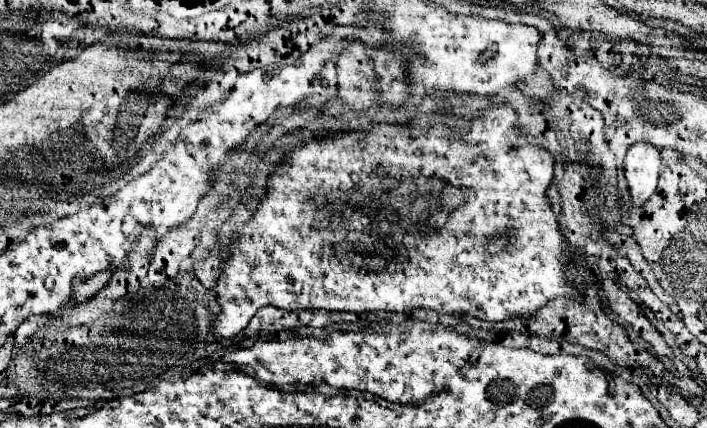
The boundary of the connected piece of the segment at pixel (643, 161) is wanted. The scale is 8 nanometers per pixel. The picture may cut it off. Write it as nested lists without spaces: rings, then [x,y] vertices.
[[[649,143],[631,145],[625,155],[623,169],[633,207],[643,207],[657,189],[657,177],[661,171],[659,149]]]

